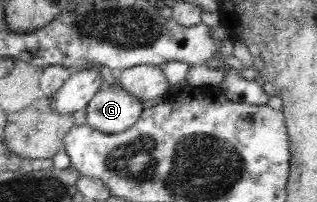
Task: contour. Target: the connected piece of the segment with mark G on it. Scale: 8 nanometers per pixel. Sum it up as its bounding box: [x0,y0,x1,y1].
[86,82,144,134]

